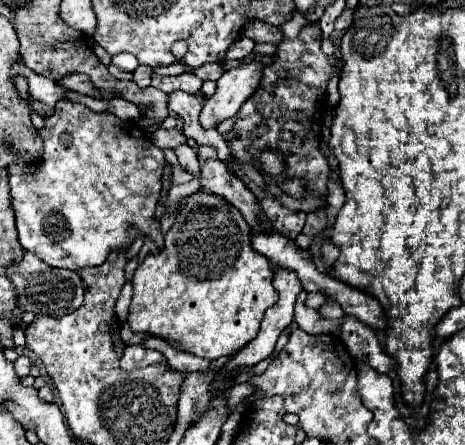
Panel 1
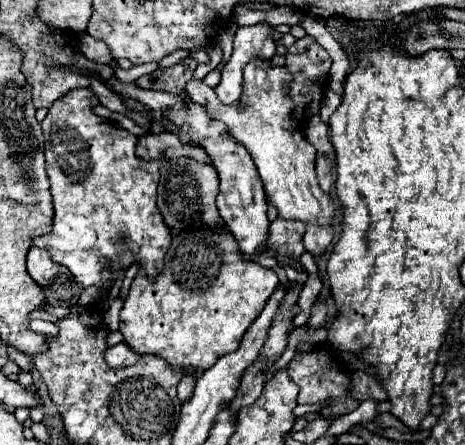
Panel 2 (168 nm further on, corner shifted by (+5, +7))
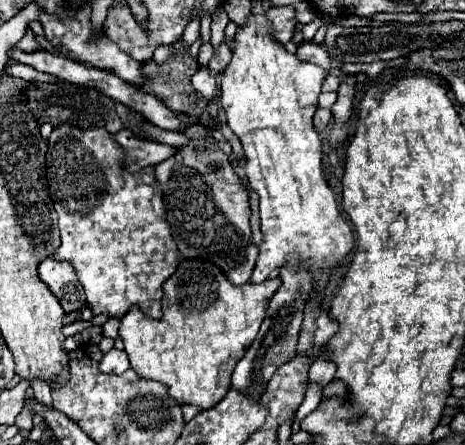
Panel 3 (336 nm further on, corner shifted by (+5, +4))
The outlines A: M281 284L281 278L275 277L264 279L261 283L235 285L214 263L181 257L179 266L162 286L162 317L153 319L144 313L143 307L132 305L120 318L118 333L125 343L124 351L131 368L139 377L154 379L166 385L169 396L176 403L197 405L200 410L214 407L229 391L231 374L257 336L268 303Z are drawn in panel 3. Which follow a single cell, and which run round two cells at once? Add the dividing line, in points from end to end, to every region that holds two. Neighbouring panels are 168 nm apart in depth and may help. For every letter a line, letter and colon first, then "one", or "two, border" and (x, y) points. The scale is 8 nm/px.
A: one

